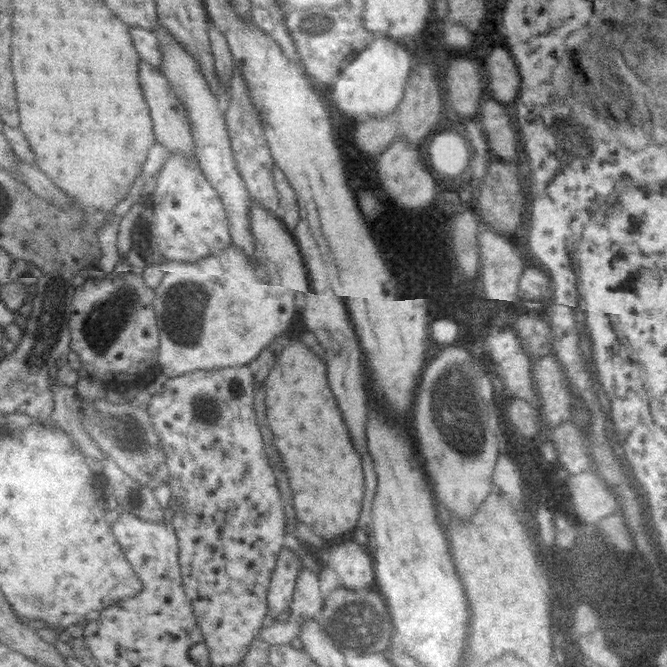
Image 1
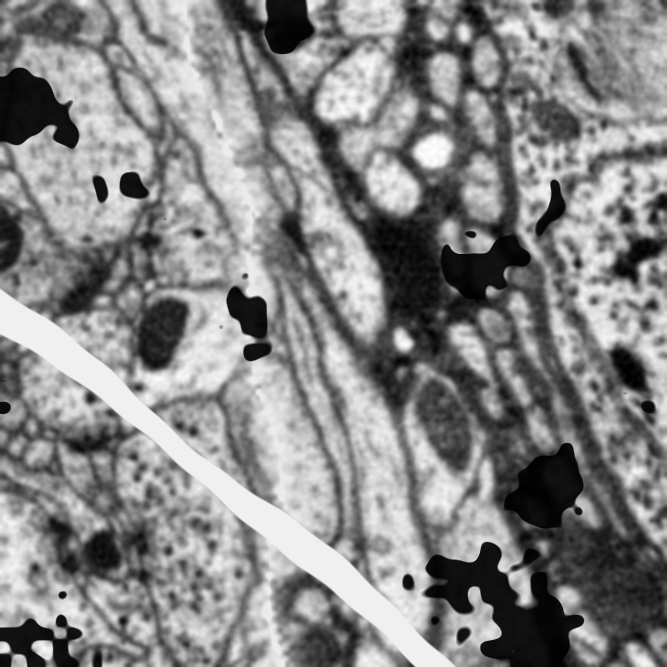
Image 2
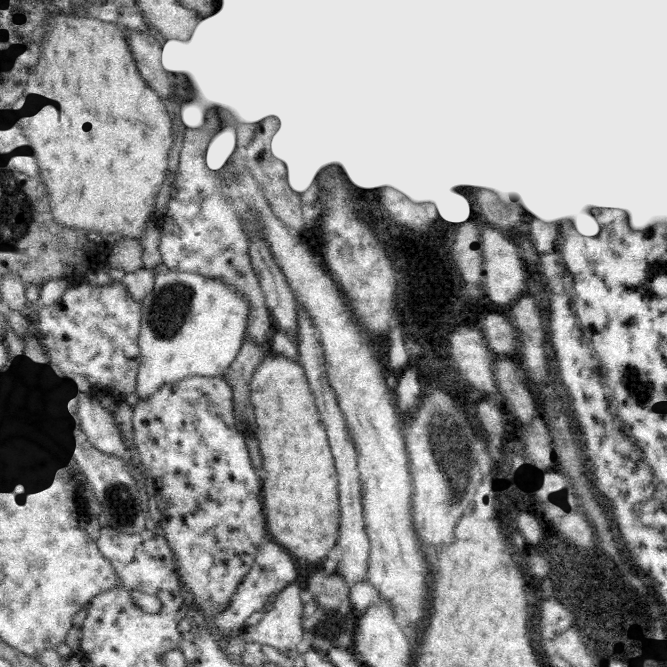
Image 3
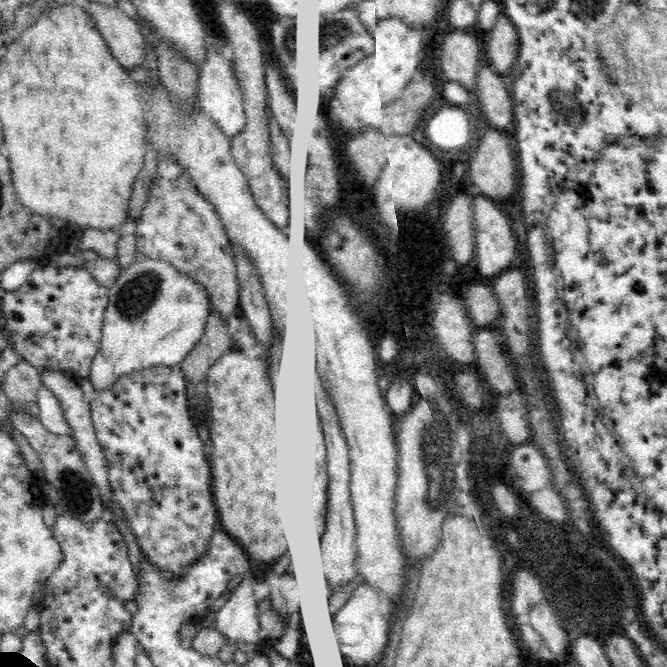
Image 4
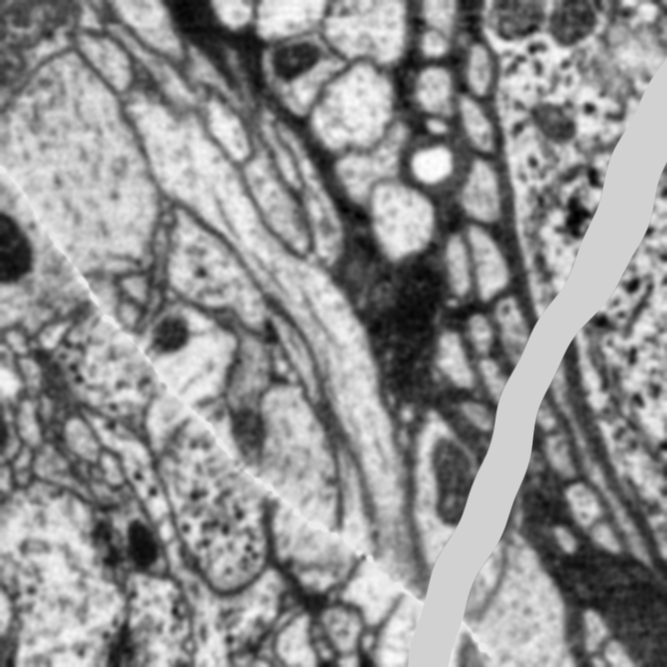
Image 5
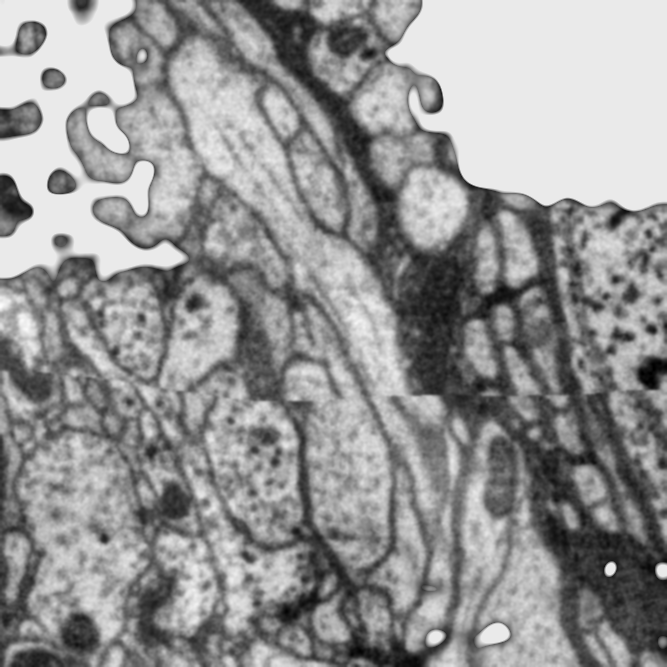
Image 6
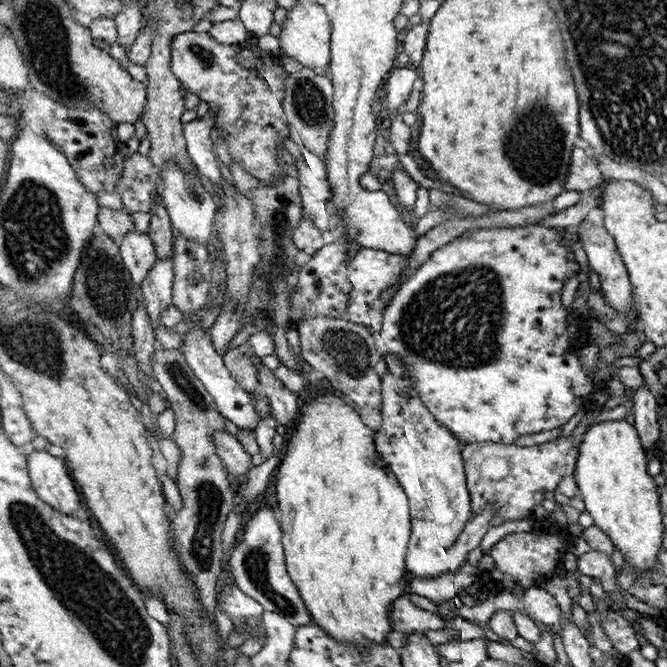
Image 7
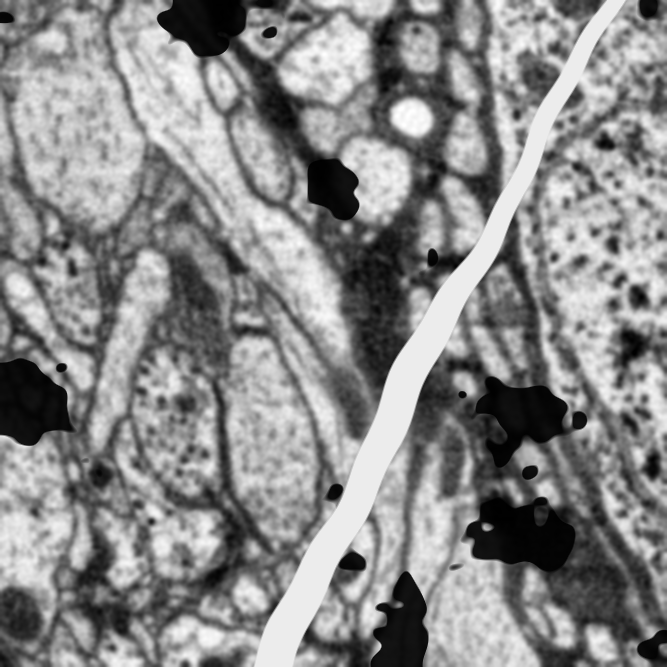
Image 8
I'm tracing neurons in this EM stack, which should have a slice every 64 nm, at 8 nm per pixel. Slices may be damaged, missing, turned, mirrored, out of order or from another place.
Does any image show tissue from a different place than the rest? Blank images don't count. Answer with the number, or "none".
7

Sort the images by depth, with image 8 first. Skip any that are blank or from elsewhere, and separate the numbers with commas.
8, 6, 5, 4, 3, 2, 1

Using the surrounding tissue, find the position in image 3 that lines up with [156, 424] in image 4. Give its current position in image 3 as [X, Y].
[202, 437]

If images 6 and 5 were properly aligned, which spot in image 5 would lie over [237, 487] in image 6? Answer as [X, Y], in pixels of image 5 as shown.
[200, 527]

